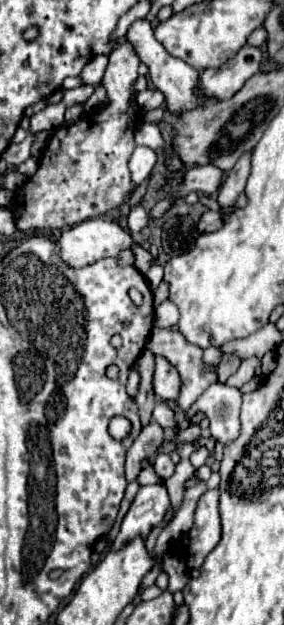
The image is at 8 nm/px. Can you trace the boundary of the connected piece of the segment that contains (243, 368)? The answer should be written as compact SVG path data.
M256 356L244 360L244 362L240 364L238 372L226 380L226 384L228 384L228 386L234 386L234 388L240 388L242 384L246 384L246 382L254 376L254 368L256 368L258 364L260 364L260 360L258 360Z

